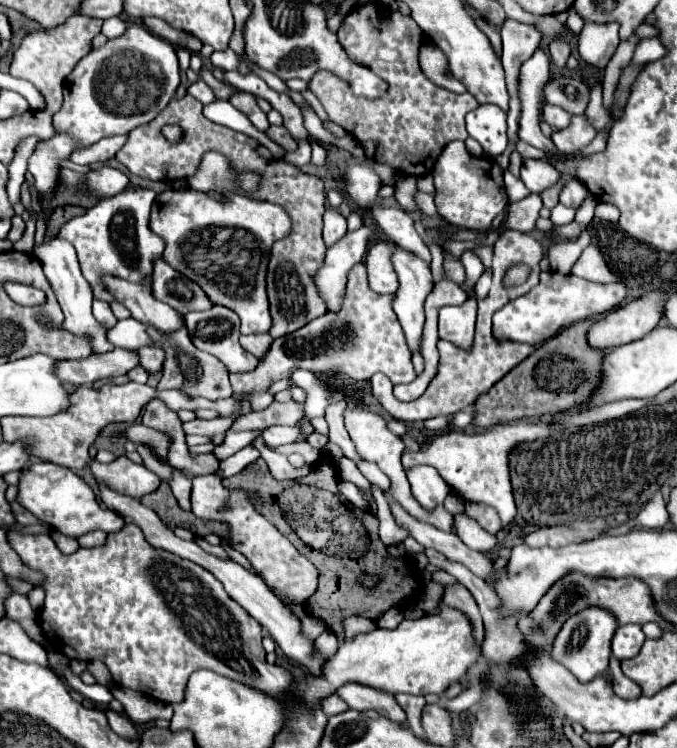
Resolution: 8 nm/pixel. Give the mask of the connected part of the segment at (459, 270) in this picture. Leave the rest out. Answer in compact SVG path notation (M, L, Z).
M444 255L444 269L446 269L446 279L448 279L448 281L454 281L454 283L458 283L458 285L464 283L466 275L464 275L462 261L452 259L450 255Z

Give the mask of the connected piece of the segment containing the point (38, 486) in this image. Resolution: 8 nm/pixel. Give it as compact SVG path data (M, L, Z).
M36 461L30 467L22 469L18 487L18 503L22 503L30 513L50 523L52 529L60 531L66 537L80 537L94 529L100 529L104 533L116 533L124 527L124 519L110 509L102 509L96 501L92 487L66 467Z

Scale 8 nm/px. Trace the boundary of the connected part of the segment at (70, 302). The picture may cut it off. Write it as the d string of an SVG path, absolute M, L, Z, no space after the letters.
M52 237L48 243L40 245L40 247L34 247L34 255L38 257L38 261L42 263L44 271L46 271L46 277L50 279L52 287L54 287L54 293L58 297L58 303L64 311L64 323L57 325L60 328L70 331L72 335L76 337L86 337L90 347L92 347L92 353L108 353L114 349L114 345L106 339L106 325L102 325L100 321L94 319L92 315L92 295L90 295L90 285L86 283L86 279L82 279L82 271L78 267L78 259L76 259L76 251L74 247L70 247L70 243L62 243L62 239L58 237Z

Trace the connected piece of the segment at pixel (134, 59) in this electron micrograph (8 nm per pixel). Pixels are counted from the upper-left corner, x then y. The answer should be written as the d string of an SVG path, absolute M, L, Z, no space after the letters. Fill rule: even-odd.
M132 23L122 37L108 41L104 47L80 59L66 77L64 105L54 115L54 127L60 135L50 141L40 141L28 161L28 171L36 179L36 189L46 199L42 205L46 221L50 219L48 201L58 185L60 161L70 157L74 145L92 145L102 137L124 135L142 123L150 123L174 97L180 85L176 49L166 39L150 33L146 25Z

